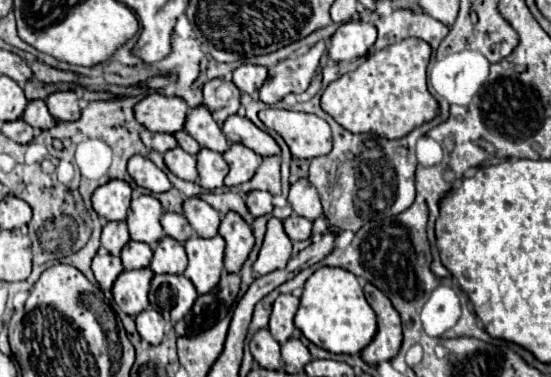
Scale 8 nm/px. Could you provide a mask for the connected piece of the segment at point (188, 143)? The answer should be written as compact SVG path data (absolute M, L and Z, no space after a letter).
M180 130L180 132L176 132L174 136L176 136L176 140L178 140L180 148L184 148L188 154L196 154L196 152L200 150L200 144L198 144L198 142L188 134L188 132Z

